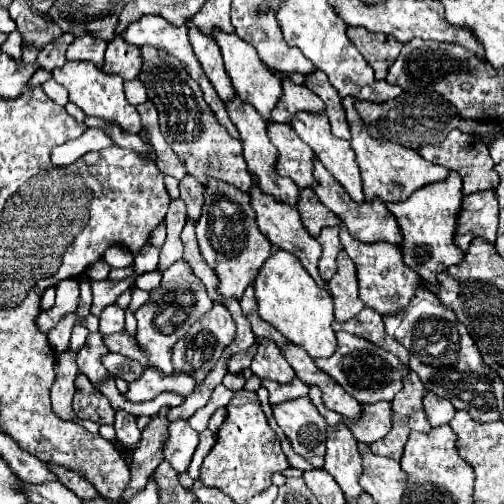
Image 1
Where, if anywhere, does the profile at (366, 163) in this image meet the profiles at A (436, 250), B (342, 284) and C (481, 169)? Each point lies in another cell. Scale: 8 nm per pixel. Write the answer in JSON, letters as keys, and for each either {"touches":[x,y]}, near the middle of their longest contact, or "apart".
{"A":{"touches":[418,189]},"B":"apart","C":{"touches":[433,161]}}

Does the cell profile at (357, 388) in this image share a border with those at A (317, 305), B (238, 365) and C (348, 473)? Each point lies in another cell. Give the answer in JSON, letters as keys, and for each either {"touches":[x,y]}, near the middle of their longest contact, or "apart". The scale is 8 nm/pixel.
{"A":{"touches":[334,350]},"B":"apart","C":"apart"}

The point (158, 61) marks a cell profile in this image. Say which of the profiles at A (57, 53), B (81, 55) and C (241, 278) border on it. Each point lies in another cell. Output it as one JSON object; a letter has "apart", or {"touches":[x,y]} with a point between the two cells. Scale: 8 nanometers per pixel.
{"A":"apart","B":"apart","C":{"touches":[226,183]}}

